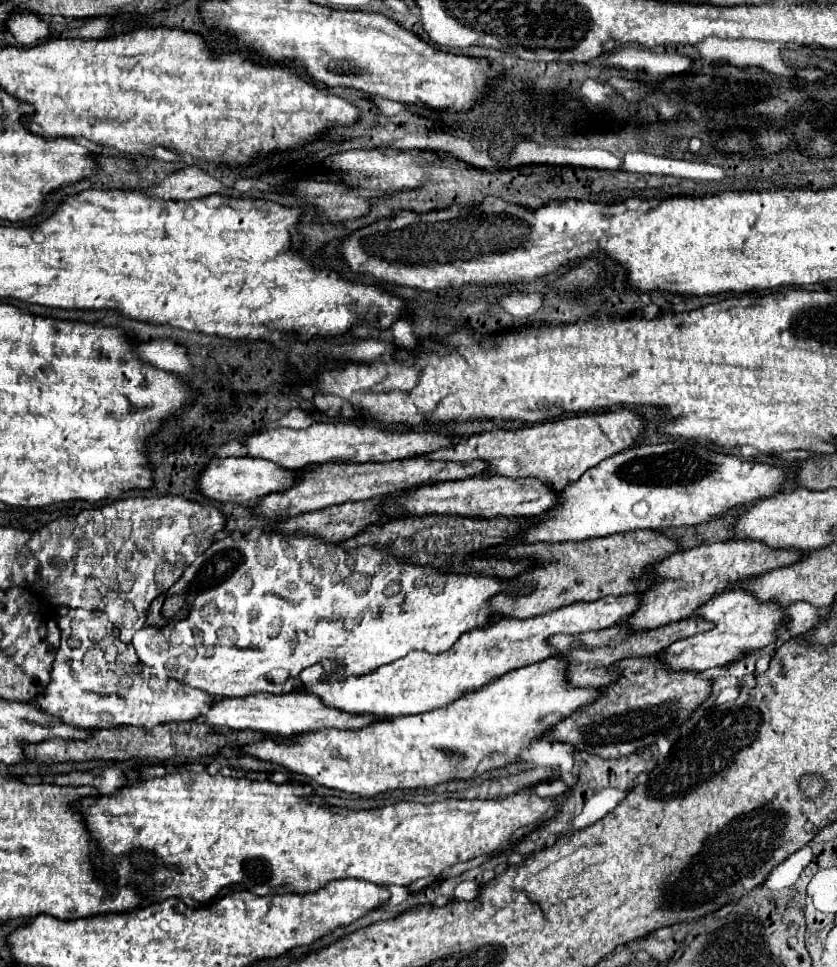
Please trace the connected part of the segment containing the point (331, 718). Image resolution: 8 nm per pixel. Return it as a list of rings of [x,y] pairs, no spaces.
[[[294,692],[288,696],[268,696],[268,694],[256,694],[246,698],[232,698],[232,700],[216,700],[208,714],[204,716],[204,722],[212,726],[224,726],[234,730],[260,730],[276,736],[300,736],[306,732],[318,732],[324,728],[340,728],[340,730],[360,730],[368,724],[378,722],[378,716],[372,714],[350,714],[340,712],[332,706],[326,706],[316,694],[310,692]]]

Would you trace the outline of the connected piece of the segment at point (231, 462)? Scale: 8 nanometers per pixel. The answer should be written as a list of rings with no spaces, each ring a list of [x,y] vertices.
[[[218,458],[210,462],[210,466],[200,474],[198,486],[200,492],[216,502],[236,502],[236,504],[254,504],[260,498],[274,494],[274,492],[284,492],[292,488],[300,478],[304,470],[288,470],[280,468],[278,464],[272,464],[270,460],[262,458]]]

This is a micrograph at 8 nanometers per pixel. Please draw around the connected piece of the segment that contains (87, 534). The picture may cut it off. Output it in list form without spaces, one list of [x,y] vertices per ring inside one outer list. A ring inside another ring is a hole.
[[[166,494],[166,496],[152,496],[152,498],[126,498],[126,500],[114,502],[114,508],[116,508],[114,518],[106,518],[102,514],[102,508],[92,508],[92,510],[82,510],[78,516],[54,520],[48,526],[44,526],[38,532],[34,532],[28,546],[30,546],[30,552],[40,560],[40,578],[48,584],[46,586],[46,592],[52,598],[52,604],[56,604],[56,606],[68,606],[68,608],[100,610],[100,612],[108,614],[110,622],[118,630],[132,630],[132,636],[134,636],[134,632],[140,628],[140,626],[134,626],[136,620],[138,618],[144,618],[146,616],[146,610],[152,604],[152,600],[158,598],[160,594],[164,594],[182,576],[184,568],[188,568],[188,564],[192,564],[192,560],[196,560],[196,556],[204,554],[208,550],[208,546],[212,546],[214,534],[220,532],[220,530],[224,530],[228,516],[222,510],[218,510],[216,506],[212,506],[212,504],[200,504],[200,502],[192,502],[192,500],[186,500],[182,496],[170,496],[170,494]]]

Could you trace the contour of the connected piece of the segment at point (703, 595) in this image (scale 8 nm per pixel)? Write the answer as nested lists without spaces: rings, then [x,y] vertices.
[[[726,540],[676,552],[656,566],[656,574],[660,576],[658,584],[640,594],[642,606],[634,616],[628,618],[626,624],[632,630],[650,630],[668,622],[690,618],[696,608],[706,604],[712,596],[736,586],[742,580],[762,576],[774,568],[796,564],[800,558],[802,552],[796,552],[794,548],[768,548],[766,544],[760,544],[760,540]]]

